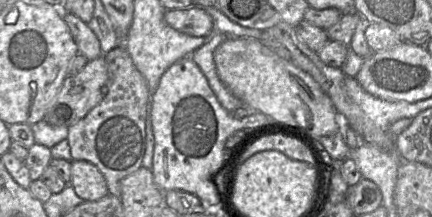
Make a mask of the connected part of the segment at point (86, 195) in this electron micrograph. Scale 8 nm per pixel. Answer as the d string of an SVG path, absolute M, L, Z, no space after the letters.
M71 160L69 185L84 201L97 201L109 194L103 174L86 160Z

